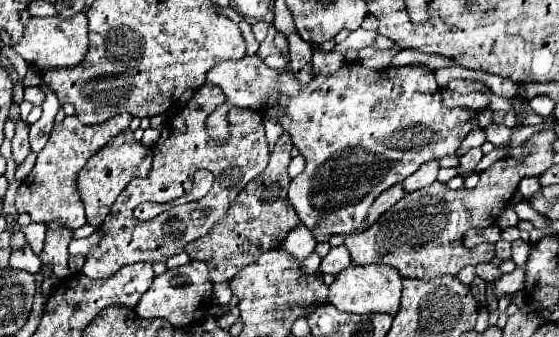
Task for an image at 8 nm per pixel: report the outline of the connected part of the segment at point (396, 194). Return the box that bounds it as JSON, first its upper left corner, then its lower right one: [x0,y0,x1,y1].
[368,183,406,223]

